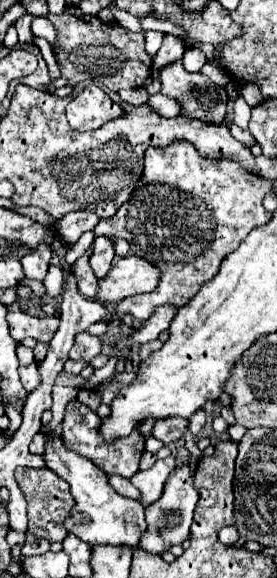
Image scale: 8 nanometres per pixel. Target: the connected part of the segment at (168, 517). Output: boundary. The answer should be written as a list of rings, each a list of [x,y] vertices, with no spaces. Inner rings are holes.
[[[183,464],[177,470],[173,470],[173,474],[167,478],[163,496],[145,508],[147,530],[143,532],[143,536],[137,544],[137,550],[151,552],[151,554],[163,554],[171,546],[183,544],[189,538],[189,526],[193,520],[193,510],[197,506],[197,500],[199,500],[199,492],[193,486],[193,472],[191,472],[189,464]]]

